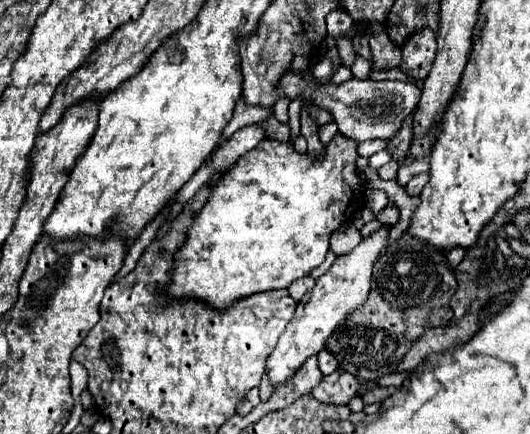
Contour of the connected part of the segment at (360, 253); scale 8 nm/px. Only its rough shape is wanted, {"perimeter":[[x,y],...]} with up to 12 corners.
{"perimeter":[[379,227],[333,261],[267,357],[273,385],[367,301],[389,239]]}

